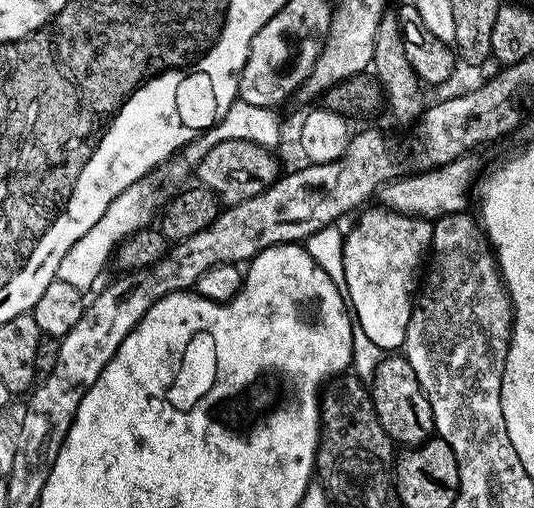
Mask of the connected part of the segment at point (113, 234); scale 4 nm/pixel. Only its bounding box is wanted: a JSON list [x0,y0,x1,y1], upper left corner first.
[58,176,160,291]

